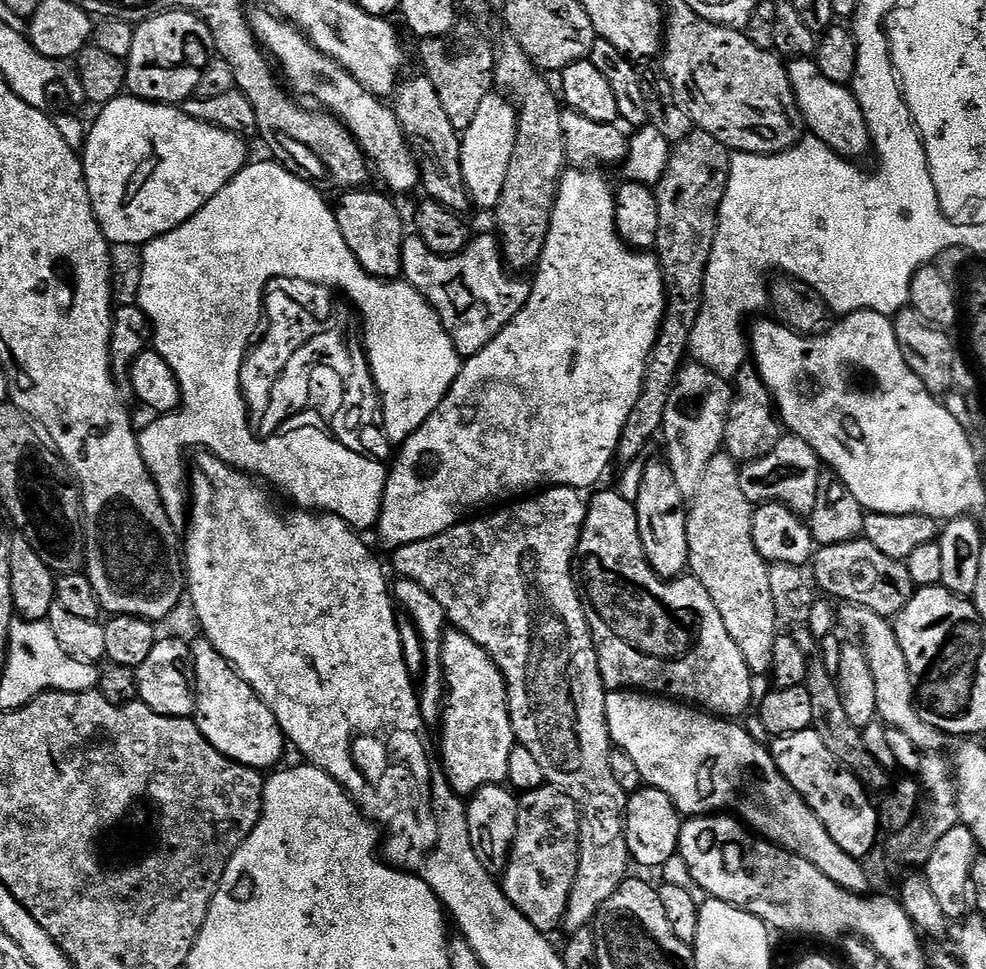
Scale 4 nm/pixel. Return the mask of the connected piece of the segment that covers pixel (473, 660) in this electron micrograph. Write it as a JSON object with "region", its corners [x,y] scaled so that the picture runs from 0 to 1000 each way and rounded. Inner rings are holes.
{"region":[[[454,650],[450,653],[450,662],[446,668],[446,686],[450,688],[450,708],[452,725],[445,752],[444,772],[448,777],[448,787],[454,798],[454,808],[462,820],[478,824],[485,815],[496,813],[499,809],[510,810],[517,795],[517,778],[523,773],[523,759],[517,743],[515,728],[515,706],[511,703],[511,690],[499,682],[499,677],[492,669],[485,667],[481,658],[477,658],[466,650]]]}

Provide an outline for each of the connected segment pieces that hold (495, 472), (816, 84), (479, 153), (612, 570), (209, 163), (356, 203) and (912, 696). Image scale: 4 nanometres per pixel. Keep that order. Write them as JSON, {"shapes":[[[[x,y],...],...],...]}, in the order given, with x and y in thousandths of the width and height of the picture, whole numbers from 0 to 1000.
{"shapes":[[[[584,171],[573,176],[572,183],[568,185],[568,195],[564,201],[564,212],[560,218],[560,232],[556,238],[554,246],[554,254],[548,263],[548,270],[543,278],[544,290],[540,293],[540,302],[534,302],[531,311],[531,317],[520,330],[512,336],[512,338],[504,345],[495,354],[495,356],[486,363],[484,367],[476,367],[468,375],[467,385],[462,393],[456,398],[456,402],[452,407],[452,411],[448,411],[448,415],[444,419],[444,423],[440,423],[440,427],[436,427],[436,431],[424,444],[420,444],[420,448],[416,448],[409,458],[405,459],[404,465],[400,471],[400,478],[397,480],[394,488],[394,496],[391,497],[391,506],[389,507],[389,517],[387,518],[387,526],[385,527],[385,539],[383,542],[383,550],[395,561],[395,567],[401,568],[407,566],[409,561],[416,559],[428,559],[432,555],[440,555],[444,551],[448,551],[453,545],[460,544],[461,541],[468,540],[476,531],[478,524],[483,524],[486,520],[495,520],[498,516],[507,516],[510,512],[519,512],[515,514],[523,514],[528,510],[539,509],[541,506],[551,506],[557,502],[567,502],[570,504],[582,504],[585,506],[593,506],[592,504],[603,505],[609,494],[613,491],[613,486],[625,475],[625,461],[629,455],[631,444],[635,440],[635,431],[639,431],[639,423],[643,423],[643,415],[647,415],[647,407],[651,407],[651,398],[653,391],[657,386],[657,372],[661,367],[661,358],[663,357],[667,345],[669,344],[669,333],[673,327],[673,316],[675,313],[675,302],[673,299],[673,281],[669,277],[668,267],[660,259],[645,259],[634,252],[627,237],[625,236],[625,203],[623,201],[622,191],[617,191],[617,186],[612,182],[609,175],[593,175],[591,172]]],[[[803,60],[798,63],[798,68],[799,79],[807,97],[811,117],[815,119],[818,135],[827,143],[838,147],[840,153],[846,154],[852,161],[859,161],[865,167],[871,166],[871,161],[876,161],[879,157],[881,160],[886,153],[884,139],[874,109],[863,90],[838,80],[838,76],[824,60]]],[[[500,97],[485,109],[485,118],[469,138],[469,182],[475,192],[480,212],[501,217],[509,204],[509,192],[513,192],[513,175],[517,175],[517,163],[521,163],[521,149],[525,138],[525,111],[518,102]]],[[[605,507],[601,516],[595,517],[596,529],[594,539],[590,543],[588,558],[584,564],[584,578],[586,579],[586,603],[590,608],[592,630],[596,634],[596,648],[600,651],[600,660],[604,664],[606,675],[606,687],[613,701],[614,711],[617,712],[648,712],[653,716],[668,716],[673,720],[685,720],[690,724],[697,724],[702,729],[709,729],[719,737],[725,737],[731,741],[751,741],[763,730],[763,705],[765,699],[757,687],[757,679],[753,679],[753,671],[744,667],[744,658],[736,651],[736,642],[732,642],[732,634],[728,634],[728,625],[724,625],[724,617],[716,613],[716,605],[708,601],[701,592],[674,596],[668,594],[664,588],[657,583],[657,577],[651,563],[651,555],[647,551],[647,530],[644,519],[637,516],[629,508]]],[[[127,97],[116,101],[100,112],[97,125],[89,132],[89,146],[83,154],[85,187],[91,196],[95,221],[111,252],[139,252],[145,254],[172,237],[188,231],[217,200],[253,168],[252,149],[246,139],[195,122],[186,110],[176,107],[157,107]]],[[[353,196],[346,201],[349,203],[345,212],[342,209],[339,215],[343,237],[347,237],[347,246],[351,246],[351,254],[355,254],[367,279],[385,289],[401,290],[408,282],[408,254],[412,243],[410,227],[388,197],[373,197]]],[[[857,622],[851,628],[850,640],[853,645],[865,648],[876,655],[874,668],[880,674],[882,689],[886,691],[887,707],[890,708],[890,739],[901,751],[911,751],[917,757],[922,759],[934,774],[941,778],[949,778],[954,775],[958,756],[953,755],[943,745],[939,745],[931,730],[931,718],[927,713],[927,703],[923,696],[923,687],[919,681],[919,675],[915,673],[915,667],[911,665],[909,649],[906,641],[900,636],[886,634],[886,630],[880,630],[870,623]]]]}

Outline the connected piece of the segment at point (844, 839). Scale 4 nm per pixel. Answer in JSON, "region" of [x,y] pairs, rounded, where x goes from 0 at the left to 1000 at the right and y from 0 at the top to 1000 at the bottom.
{"region":[[[827,751],[786,761],[782,765],[781,775],[791,798],[799,804],[801,811],[805,811],[817,832],[822,832],[822,836],[830,840],[842,865],[846,865],[846,869],[850,869],[850,873],[854,873],[858,881],[875,889],[876,883],[887,877],[888,866],[895,860],[889,831],[884,831],[885,822],[871,803],[862,794],[853,791],[850,782],[842,778],[842,774],[838,774],[838,766],[834,766],[832,756]]]}

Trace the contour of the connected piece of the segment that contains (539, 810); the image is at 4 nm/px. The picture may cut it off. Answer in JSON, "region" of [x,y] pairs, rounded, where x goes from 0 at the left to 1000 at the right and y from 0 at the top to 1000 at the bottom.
{"region":[[[553,811],[530,818],[525,826],[525,857],[519,870],[519,881],[509,901],[509,915],[513,927],[547,961],[560,964],[569,957],[578,918],[586,902],[588,884],[588,837],[584,830],[568,813]]]}

